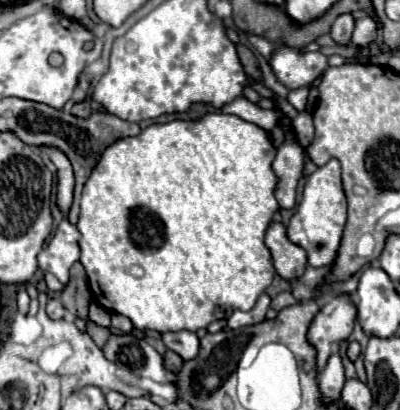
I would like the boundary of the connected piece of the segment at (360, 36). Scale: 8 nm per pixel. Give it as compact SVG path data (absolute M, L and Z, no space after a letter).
M369 16L359 18L355 22L355 32L353 32L351 42L355 46L367 46L367 44L375 42L375 38L377 38L377 26L375 26L375 22Z

